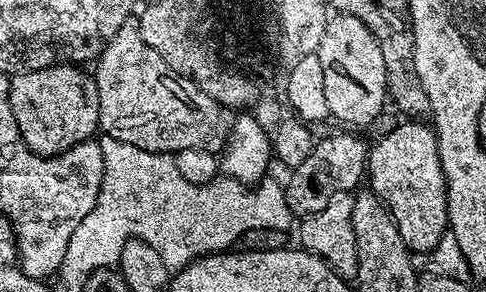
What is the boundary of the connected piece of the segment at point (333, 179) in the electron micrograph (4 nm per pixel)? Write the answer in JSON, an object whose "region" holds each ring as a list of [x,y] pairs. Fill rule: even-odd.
{"region":[[[340,130],[325,140],[317,139],[310,150],[310,158],[302,162],[302,166],[291,169],[289,180],[284,184],[286,206],[290,206],[293,217],[303,218],[313,216],[322,210],[334,198],[336,192],[351,193],[359,180],[366,176],[366,161],[369,145],[359,136],[351,136],[351,131]],[[364,143],[364,144],[363,144]],[[353,187],[353,188],[352,188]]]}

